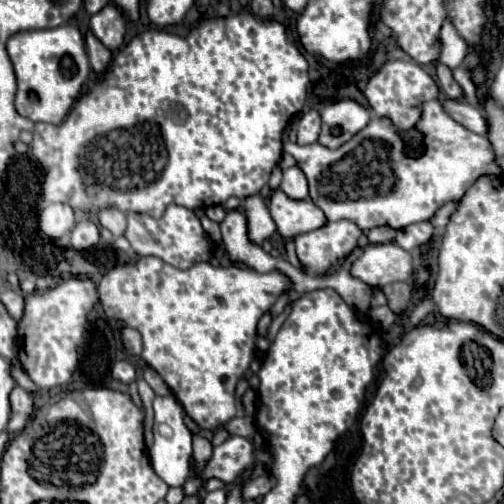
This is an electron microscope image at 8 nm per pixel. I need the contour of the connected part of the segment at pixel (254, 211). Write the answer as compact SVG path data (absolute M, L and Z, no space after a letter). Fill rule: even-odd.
M260 195L248 197L244 203L244 211L248 219L248 235L254 243L260 245L264 239L268 239L276 231L276 225L268 213L266 201Z

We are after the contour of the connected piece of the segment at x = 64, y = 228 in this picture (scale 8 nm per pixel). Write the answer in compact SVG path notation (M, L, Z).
M54 203L40 213L40 229L52 239L60 239L76 223L76 213L68 203Z

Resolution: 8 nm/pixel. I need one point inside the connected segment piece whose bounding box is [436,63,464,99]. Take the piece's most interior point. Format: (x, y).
(451, 89)

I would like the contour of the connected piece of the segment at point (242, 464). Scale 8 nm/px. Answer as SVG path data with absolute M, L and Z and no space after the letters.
M238 435L228 437L222 445L214 447L214 455L206 471L196 477L196 481L190 481L190 478L185 481L184 495L196 494L202 484L211 478L220 479L224 483L234 481L244 469L252 465L252 459L254 459L254 445L250 439L238 437Z

